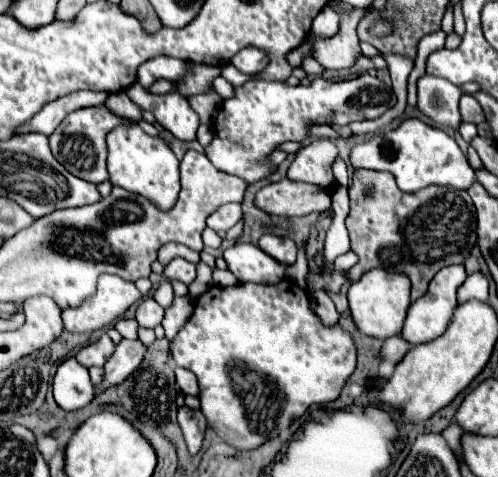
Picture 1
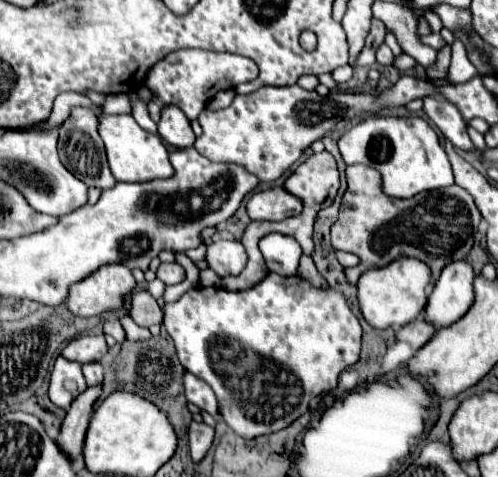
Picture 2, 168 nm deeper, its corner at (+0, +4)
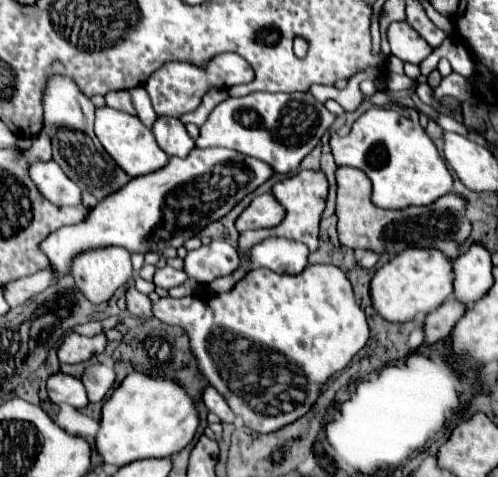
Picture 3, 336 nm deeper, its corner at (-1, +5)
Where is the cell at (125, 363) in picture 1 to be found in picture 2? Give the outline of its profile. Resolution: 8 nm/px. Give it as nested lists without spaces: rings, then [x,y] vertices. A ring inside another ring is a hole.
[[[88,388],[86,392],[82,392],[70,406],[60,436],[56,438],[60,448],[64,448],[64,452],[68,452],[72,460],[82,454],[86,430],[92,416],[92,404],[96,402],[98,396],[100,396],[100,388]]]

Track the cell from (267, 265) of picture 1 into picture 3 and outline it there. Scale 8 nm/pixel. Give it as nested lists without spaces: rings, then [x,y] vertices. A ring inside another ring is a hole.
[[[211,241],[185,257],[185,273],[199,283],[211,283],[217,277],[231,275],[239,267],[239,255],[227,241]]]

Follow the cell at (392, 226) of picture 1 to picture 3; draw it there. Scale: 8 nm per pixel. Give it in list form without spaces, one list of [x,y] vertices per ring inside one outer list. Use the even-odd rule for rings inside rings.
[[[339,167],[337,169],[337,233],[339,233],[339,241],[345,247],[351,249],[365,249],[365,251],[373,251],[377,255],[395,255],[401,253],[405,249],[437,249],[441,251],[445,257],[455,259],[459,255],[461,245],[467,241],[467,237],[471,235],[471,221],[467,217],[467,199],[455,191],[443,195],[439,201],[427,205],[427,207],[407,207],[407,209],[381,209],[375,207],[371,203],[371,181],[367,179],[367,175],[363,175],[363,171],[355,169],[355,167]]]

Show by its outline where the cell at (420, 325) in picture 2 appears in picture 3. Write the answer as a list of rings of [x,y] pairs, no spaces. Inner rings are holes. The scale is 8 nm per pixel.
[[[449,297],[447,303],[443,303],[439,309],[435,309],[431,315],[425,317],[423,321],[425,343],[437,343],[445,339],[463,313],[465,313],[465,305]]]

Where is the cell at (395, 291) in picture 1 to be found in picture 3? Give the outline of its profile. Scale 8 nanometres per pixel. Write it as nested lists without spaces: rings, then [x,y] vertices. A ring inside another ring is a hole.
[[[405,249],[381,269],[377,269],[369,291],[373,309],[389,323],[413,321],[415,317],[435,311],[435,307],[439,307],[451,295],[451,279],[451,261],[439,251]]]

